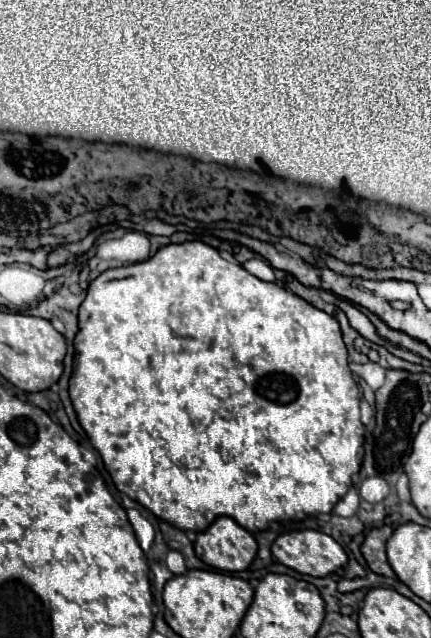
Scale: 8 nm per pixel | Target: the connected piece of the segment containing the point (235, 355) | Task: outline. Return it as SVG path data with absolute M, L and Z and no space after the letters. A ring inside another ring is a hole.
M203 241L169 243L157 249L157 253L147 261L119 269L107 269L89 283L87 297L79 307L79 331L75 335L75 361L69 381L69 395L79 423L87 431L91 445L101 453L115 487L153 511L163 521L169 521L183 531L205 531L213 519L221 515L233 517L241 527L255 533L263 531L269 521L305 519L307 515L331 513L335 503L351 487L351 473L359 471L363 459L359 385L351 375L347 347L343 343L337 319L313 307L285 287L257 279L239 263L225 261L215 247L205 245Z

